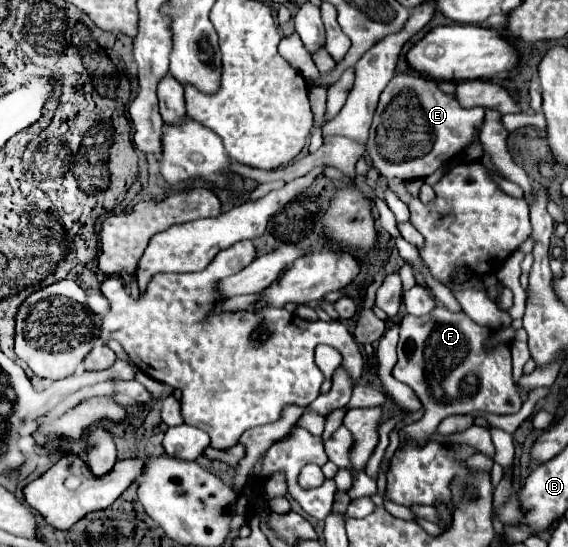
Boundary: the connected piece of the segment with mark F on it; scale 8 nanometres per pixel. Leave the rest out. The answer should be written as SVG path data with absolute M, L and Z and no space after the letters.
M439 305L431 315L425 317L413 317L405 315L401 321L401 339L397 345L399 361L393 369L393 377L405 385L409 385L415 395L419 397L423 405L423 419L412 423L399 431L400 445L403 445L407 437L417 441L418 445L425 445L427 441L435 441L435 429L437 425L449 417L459 413L497 413L497 415L509 415L517 413L523 405L517 389L513 387L513 373L511 373L511 349L499 347L499 351L483 351L483 339L491 335L487 327L477 325L467 315L455 315L447 311L443 305Z

